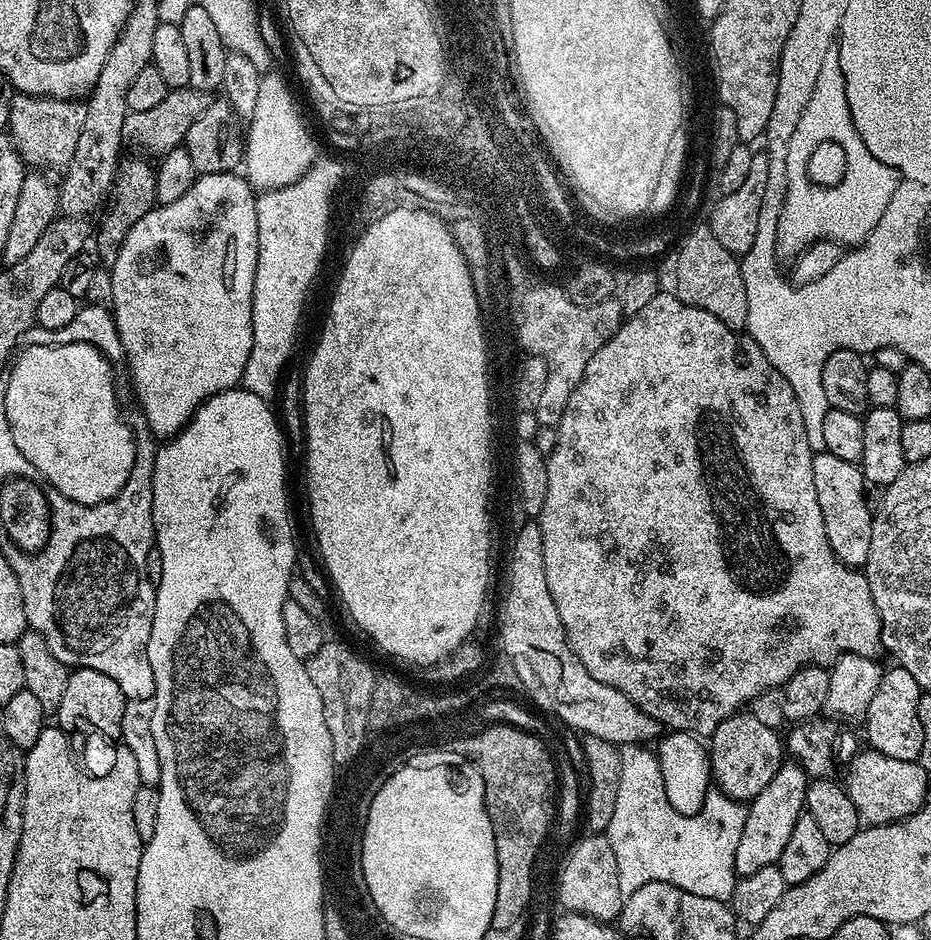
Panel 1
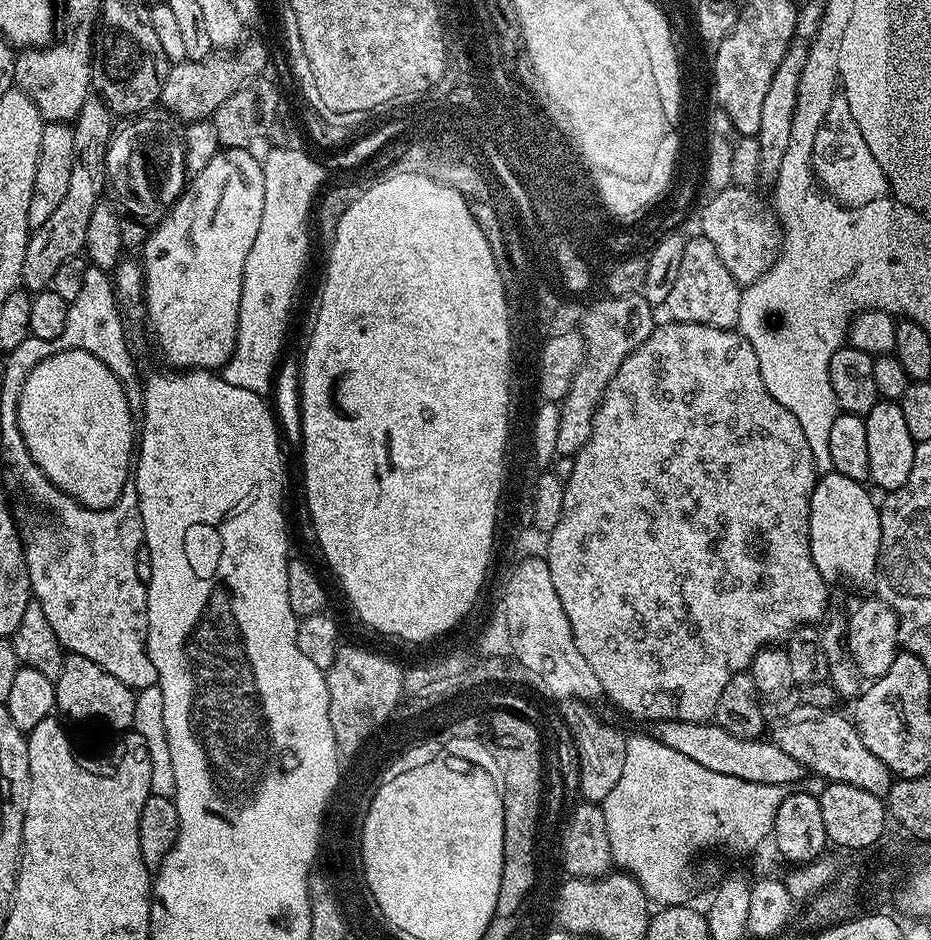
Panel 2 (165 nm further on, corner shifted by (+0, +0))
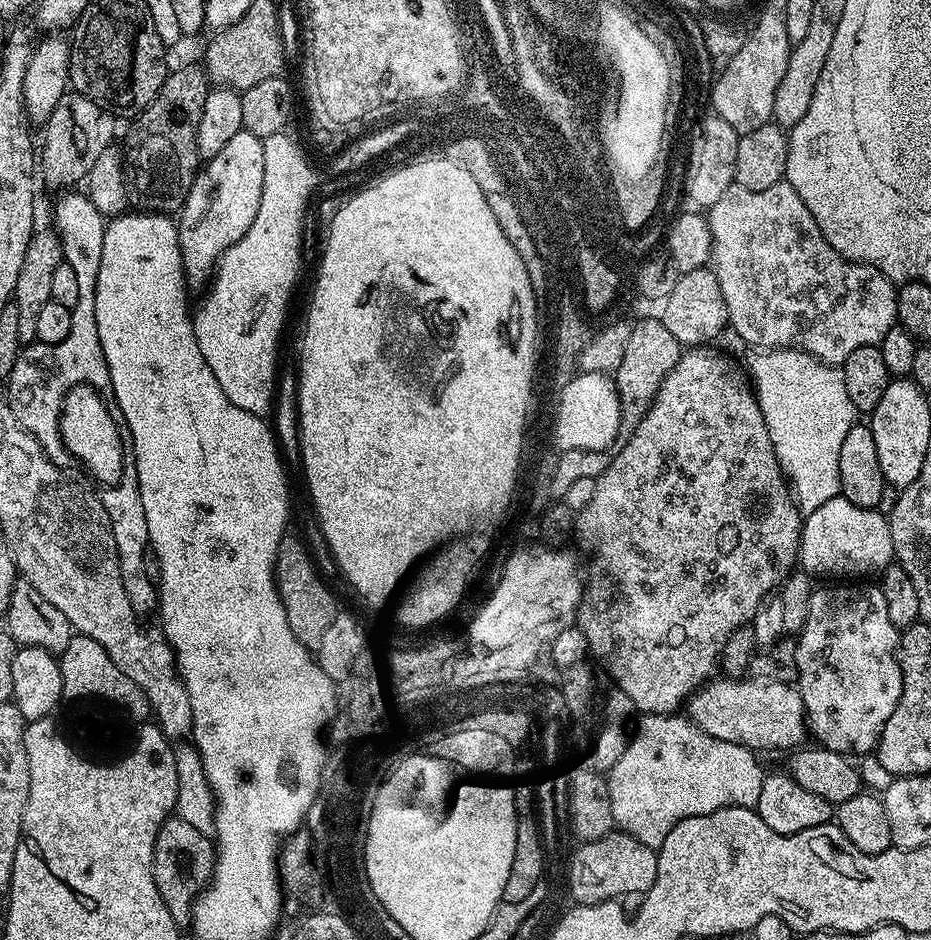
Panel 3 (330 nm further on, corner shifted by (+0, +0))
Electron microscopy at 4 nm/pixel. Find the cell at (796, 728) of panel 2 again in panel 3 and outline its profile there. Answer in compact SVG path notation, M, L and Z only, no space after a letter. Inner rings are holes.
M713 678L693 694L686 715L703 732L722 742L734 742L751 750L761 748L764 752L799 749L805 743L804 735L810 732L799 687L779 684L777 680Z

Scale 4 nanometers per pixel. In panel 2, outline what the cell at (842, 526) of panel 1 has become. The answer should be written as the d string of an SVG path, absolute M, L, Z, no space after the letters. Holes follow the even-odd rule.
M825 472L817 479L814 486L814 494L810 498L810 554L814 558L814 566L818 566L818 574L822 574L822 578L830 586L836 584L840 588L853 588L856 592L864 592L860 594L868 594L876 587L876 564L880 560L880 510L877 501L872 501L870 493L864 489L865 485L861 481L854 478L846 478L846 474L838 474L837 472Z

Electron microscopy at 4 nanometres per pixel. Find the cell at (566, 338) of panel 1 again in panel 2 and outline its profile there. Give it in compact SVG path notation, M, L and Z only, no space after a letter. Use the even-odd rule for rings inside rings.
M641 294L624 297L623 300L616 299L615 303L600 304L588 316L587 337L588 344L591 345L591 360L577 376L576 384L569 387L568 393L560 401L557 453L561 457L575 457L580 447L590 438L592 420L608 383L614 378L622 362L626 362L631 352L638 350L638 346L642 346L642 342L646 342L658 326L658 319L652 312L655 312L654 305L646 302Z

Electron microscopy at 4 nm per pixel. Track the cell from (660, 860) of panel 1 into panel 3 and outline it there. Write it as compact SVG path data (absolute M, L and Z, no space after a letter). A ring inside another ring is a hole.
M684 714L639 717L640 725L631 733L626 750L606 774L610 806L614 806L615 827L657 850L664 847L666 834L686 818L710 814L723 808L755 808L766 775L751 749L734 742L722 742L706 734Z

